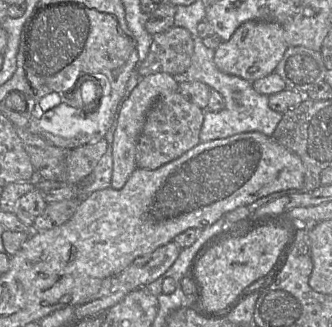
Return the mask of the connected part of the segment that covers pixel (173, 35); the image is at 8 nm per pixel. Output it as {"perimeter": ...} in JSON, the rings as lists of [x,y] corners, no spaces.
{"perimeter":[[[173,26],[152,36],[149,53],[140,63],[138,73],[140,77],[162,72],[182,74],[189,68],[193,53],[191,33],[183,27]]]}

